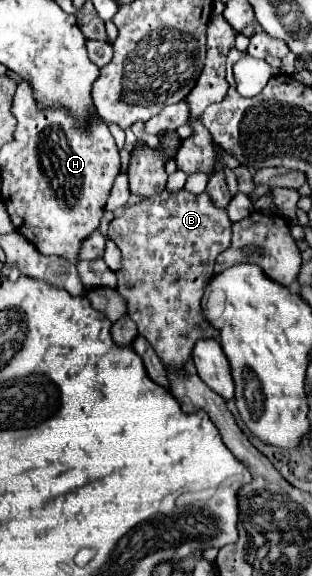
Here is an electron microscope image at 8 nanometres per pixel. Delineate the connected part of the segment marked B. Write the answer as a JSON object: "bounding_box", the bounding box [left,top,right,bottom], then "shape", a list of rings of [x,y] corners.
{"bounding_box":[108,189,230,369],"shape":[[[186,189],[176,193],[162,191],[160,195],[142,199],[124,207],[124,213],[116,217],[108,227],[108,237],[122,251],[122,267],[116,271],[116,291],[128,305],[128,315],[138,325],[138,333],[146,337],[162,359],[164,367],[180,369],[190,357],[192,347],[202,337],[218,337],[218,331],[200,315],[200,299],[206,281],[214,275],[216,257],[230,245],[230,219],[224,209],[214,207],[210,195],[194,195]]]}

